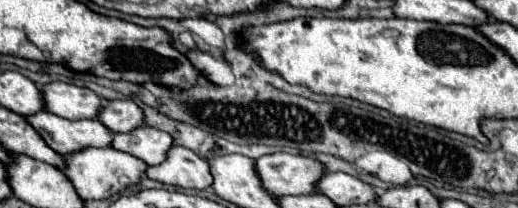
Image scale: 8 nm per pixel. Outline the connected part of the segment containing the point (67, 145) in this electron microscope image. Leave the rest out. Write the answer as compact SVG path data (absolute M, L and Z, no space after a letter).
M49 112L31 114L25 116L25 120L35 128L45 144L59 154L81 150L81 146L103 148L109 146L109 138L113 138L113 134L109 134L109 130L105 130L97 120L67 120Z

